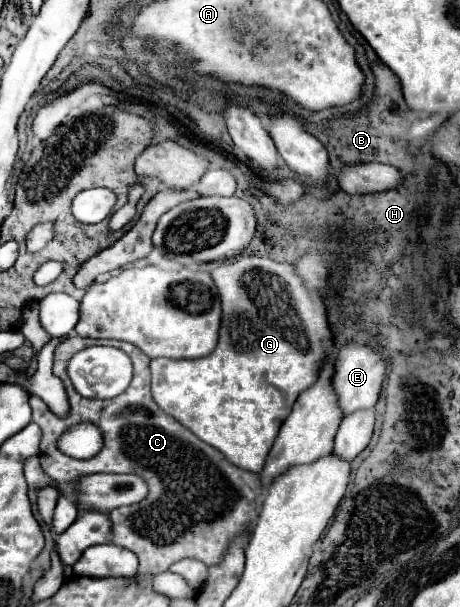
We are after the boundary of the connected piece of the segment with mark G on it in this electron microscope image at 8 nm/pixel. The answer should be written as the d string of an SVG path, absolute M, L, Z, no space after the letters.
M240 256L222 262L210 274L222 300L218 346L212 354L194 360L154 358L150 362L152 396L166 414L176 418L202 442L220 450L228 462L258 474L296 398L318 380L320 368L328 356L332 338L326 310L320 296L312 288L306 288L306 282L290 264L260 256Z

